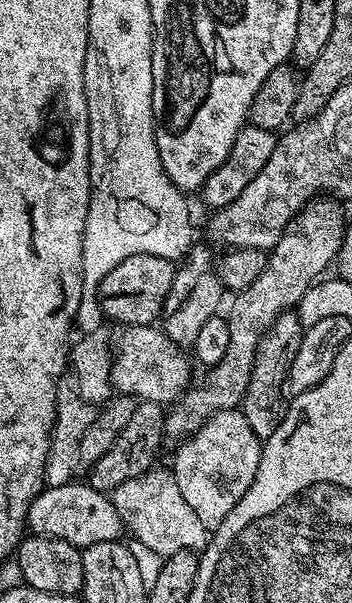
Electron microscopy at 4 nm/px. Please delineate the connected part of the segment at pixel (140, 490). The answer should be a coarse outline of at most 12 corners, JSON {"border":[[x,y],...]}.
{"border":[[172,469],[111,491],[132,541],[162,560],[204,551],[210,531]]}

